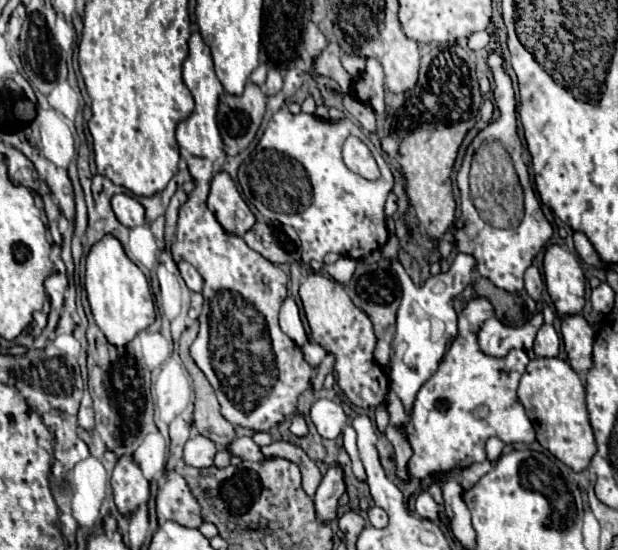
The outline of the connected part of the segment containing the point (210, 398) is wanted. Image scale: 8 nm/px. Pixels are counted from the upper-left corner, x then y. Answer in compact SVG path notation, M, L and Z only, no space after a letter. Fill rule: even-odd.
M192 322L180 338L180 358L194 380L194 392L196 392L194 426L208 440L214 440L216 444L226 446L234 440L236 432L234 432L234 426L220 414L220 406L218 406L218 400L216 400L216 394L214 394L210 382L206 380L202 370L196 366L196 362L188 354L188 348L194 342L196 334L198 334L198 322Z

